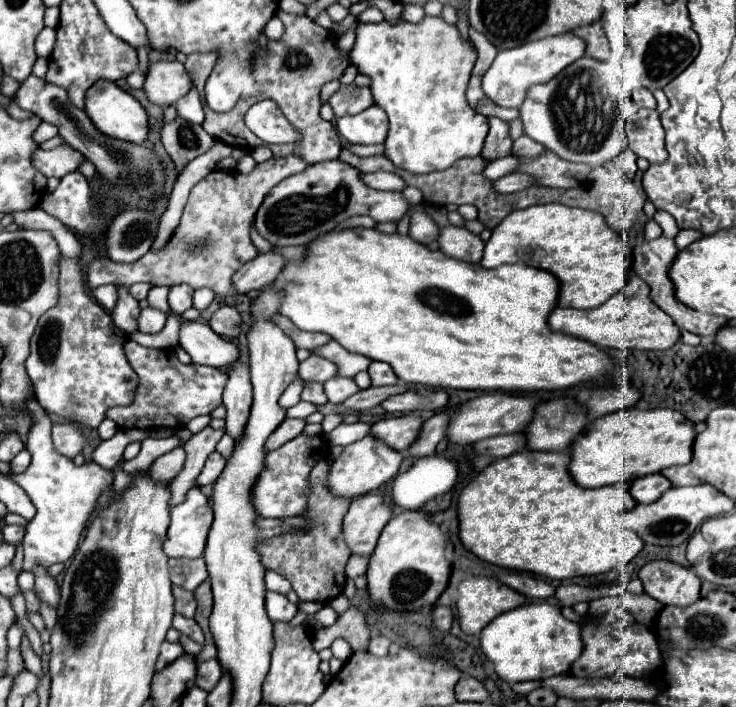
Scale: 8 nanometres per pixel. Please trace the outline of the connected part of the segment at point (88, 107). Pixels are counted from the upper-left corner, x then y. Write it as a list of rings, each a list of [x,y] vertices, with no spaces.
[[[99,80],[85,94],[85,112],[93,120],[93,126],[105,136],[113,136],[117,140],[141,144],[147,138],[147,114],[143,106],[125,90],[121,90],[115,82]]]

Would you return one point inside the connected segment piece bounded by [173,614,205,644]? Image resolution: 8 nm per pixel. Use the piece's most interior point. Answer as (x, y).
(188, 626)

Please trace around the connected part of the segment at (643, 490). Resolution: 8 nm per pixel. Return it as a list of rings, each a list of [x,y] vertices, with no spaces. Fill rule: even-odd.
[[[649,474],[633,480],[631,496],[637,504],[651,504],[669,488],[671,488],[671,482],[663,474]]]

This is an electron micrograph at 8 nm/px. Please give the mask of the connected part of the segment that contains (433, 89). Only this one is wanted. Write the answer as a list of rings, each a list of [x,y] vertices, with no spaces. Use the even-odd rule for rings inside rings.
[[[425,16],[419,24],[399,20],[391,24],[387,20],[379,24],[357,24],[357,40],[349,52],[351,64],[361,74],[371,78],[371,92],[375,104],[385,110],[389,118],[389,134],[385,140],[385,156],[403,170],[413,174],[427,174],[445,170],[453,162],[465,156],[479,156],[483,140],[487,136],[487,118],[473,112],[467,104],[465,90],[469,84],[471,68],[477,60],[477,52],[469,40],[463,40],[453,24],[447,24],[441,16]]]

